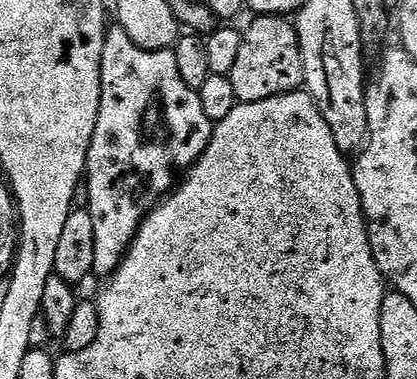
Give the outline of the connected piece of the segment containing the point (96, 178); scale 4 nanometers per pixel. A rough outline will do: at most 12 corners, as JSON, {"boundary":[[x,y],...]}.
{"boundary":[[106,31],[84,190],[94,274],[198,163],[215,123],[173,49]]}

